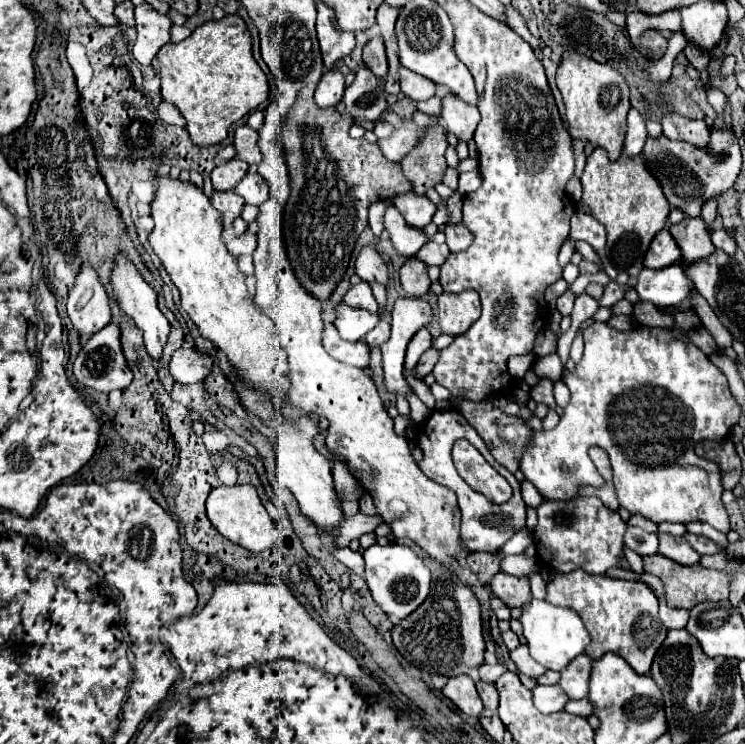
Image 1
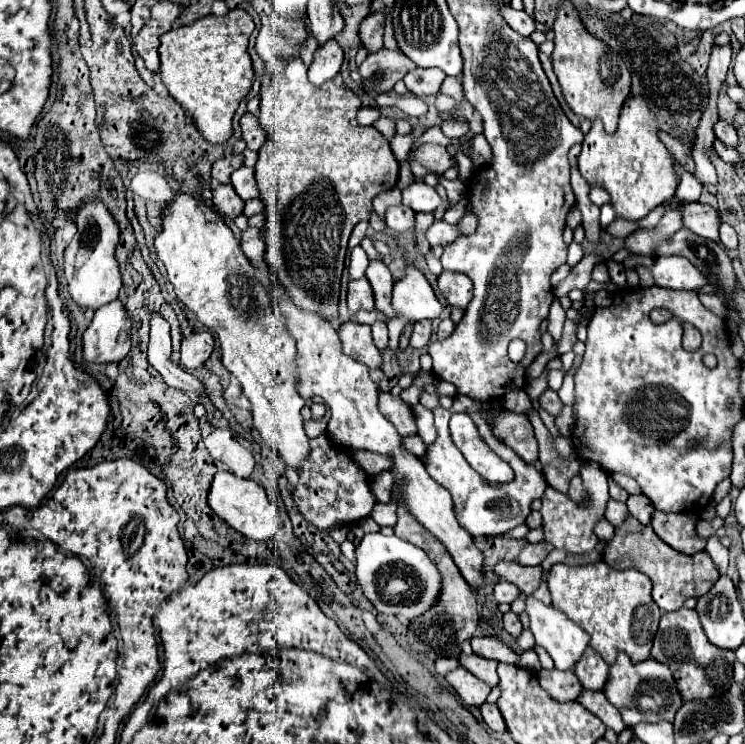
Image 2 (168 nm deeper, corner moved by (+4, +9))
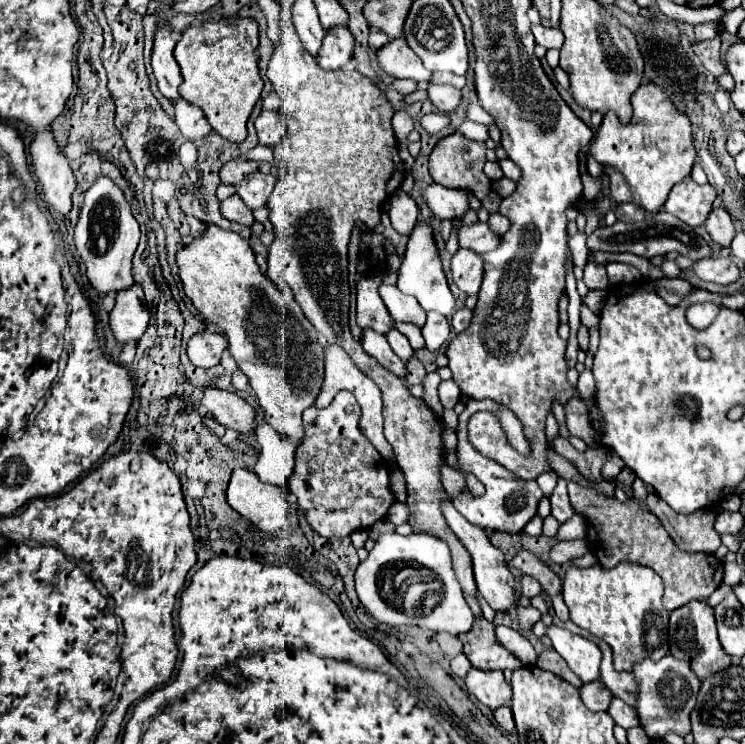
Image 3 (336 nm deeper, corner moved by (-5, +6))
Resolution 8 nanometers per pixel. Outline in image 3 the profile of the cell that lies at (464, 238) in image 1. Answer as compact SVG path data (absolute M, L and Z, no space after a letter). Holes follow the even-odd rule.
M490 214L488 224L490 224L490 228L492 228L494 232L498 232L500 236L506 234L508 228L510 228L510 220L508 220L506 216L502 216L502 214Z

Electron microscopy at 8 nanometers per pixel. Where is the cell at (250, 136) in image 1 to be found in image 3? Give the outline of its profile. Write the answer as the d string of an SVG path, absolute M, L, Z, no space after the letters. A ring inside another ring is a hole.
M262 110L256 118L256 132L260 138L260 144L264 146L276 146L278 140L282 140L286 132L286 122L282 118L280 110Z

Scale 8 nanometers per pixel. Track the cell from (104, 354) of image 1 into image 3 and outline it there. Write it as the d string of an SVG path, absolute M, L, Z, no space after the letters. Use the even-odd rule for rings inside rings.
M138 282L118 292L116 306L110 312L110 328L120 344L140 340L140 336L146 332L148 318L148 306L144 300L142 286Z

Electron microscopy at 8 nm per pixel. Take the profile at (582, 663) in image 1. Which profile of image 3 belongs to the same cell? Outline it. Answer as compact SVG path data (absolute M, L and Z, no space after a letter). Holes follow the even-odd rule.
M600 640L598 648L602 650L602 676L600 680L606 684L606 688L610 688L614 692L616 698L622 698L628 706L636 708L636 700L638 700L638 682L634 680L632 672L616 672L612 666L612 650L610 646Z

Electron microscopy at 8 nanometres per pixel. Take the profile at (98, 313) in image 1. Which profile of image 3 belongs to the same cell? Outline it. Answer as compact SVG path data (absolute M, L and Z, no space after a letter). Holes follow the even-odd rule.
M98 176L94 184L84 192L84 206L74 232L76 250L86 264L86 276L90 284L100 292L120 292L134 282L132 278L132 256L140 240L140 226L132 216L130 204L124 192L108 178Z

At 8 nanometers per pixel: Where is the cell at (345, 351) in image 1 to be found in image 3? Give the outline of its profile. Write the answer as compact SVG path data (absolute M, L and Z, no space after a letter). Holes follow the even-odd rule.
M364 330L364 336L362 336L362 346L364 350L374 356L386 370L390 370L392 374L404 378L406 376L406 364L392 352L388 340L384 334L378 334L374 330Z

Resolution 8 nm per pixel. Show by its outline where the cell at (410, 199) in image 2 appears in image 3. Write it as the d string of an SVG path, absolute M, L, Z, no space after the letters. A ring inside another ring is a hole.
M440 184L428 186L424 192L426 204L432 210L432 214L440 218L458 218L464 216L468 206L468 192L464 188L446 188Z

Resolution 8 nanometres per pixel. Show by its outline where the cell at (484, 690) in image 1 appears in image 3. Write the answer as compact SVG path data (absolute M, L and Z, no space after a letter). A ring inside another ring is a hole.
M466 594L466 602L470 604L470 608L474 612L474 626L470 632L460 634L458 638L464 644L462 652L472 662L472 666L480 668L480 670L522 668L522 662L510 650L506 650L504 646L498 644L496 634L494 634L494 624L482 616L480 604L474 600L474 596Z

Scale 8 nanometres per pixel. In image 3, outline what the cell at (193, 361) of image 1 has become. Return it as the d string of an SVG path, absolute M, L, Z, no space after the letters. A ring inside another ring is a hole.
M198 332L188 340L188 358L194 366L210 368L216 366L222 358L224 348L228 346L228 338L218 332Z

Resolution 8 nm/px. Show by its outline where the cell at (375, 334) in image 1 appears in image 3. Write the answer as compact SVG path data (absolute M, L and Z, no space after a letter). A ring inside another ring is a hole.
M390 330L388 334L388 342L390 342L390 346L392 346L392 350L404 360L404 362L408 362L412 356L414 356L414 350L412 350L412 346L410 346L410 342L406 340L406 336L400 332L400 330Z

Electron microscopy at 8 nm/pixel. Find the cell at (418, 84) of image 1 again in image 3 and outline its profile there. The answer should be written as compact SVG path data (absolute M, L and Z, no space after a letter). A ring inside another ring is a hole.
M430 84L428 86L428 96L432 100L432 104L440 110L440 112L454 112L460 102L462 102L462 90L454 88L454 86L438 86L438 84Z

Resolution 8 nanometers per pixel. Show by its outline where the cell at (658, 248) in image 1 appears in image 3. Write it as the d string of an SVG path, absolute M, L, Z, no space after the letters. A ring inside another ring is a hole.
M688 176L672 188L664 204L664 210L694 228L704 224L704 220L712 210L714 198L716 198L716 190L710 184L700 186L692 180L692 176Z

